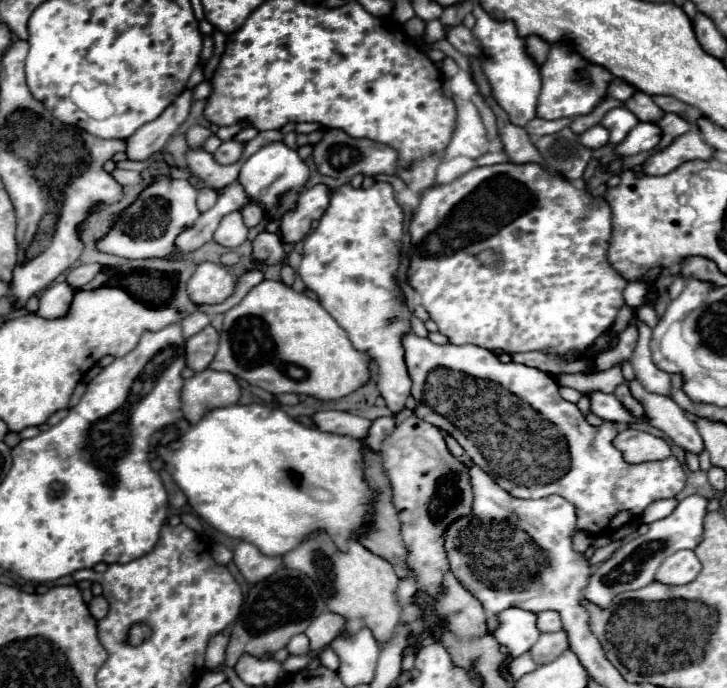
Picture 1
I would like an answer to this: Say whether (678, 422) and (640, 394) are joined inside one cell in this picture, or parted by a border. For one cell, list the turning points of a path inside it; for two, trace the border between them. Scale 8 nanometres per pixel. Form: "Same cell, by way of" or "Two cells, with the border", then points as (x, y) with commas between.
Same cell, by way of (659, 412)

